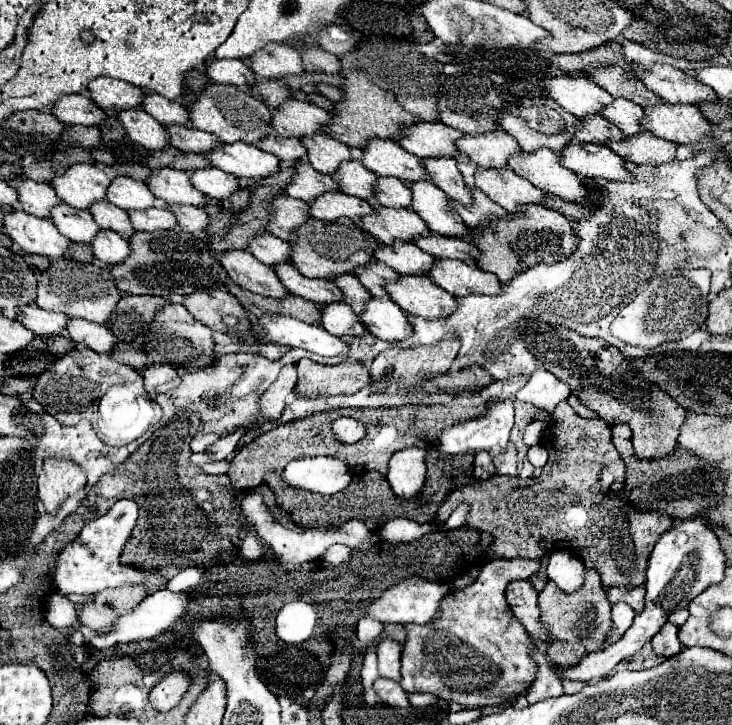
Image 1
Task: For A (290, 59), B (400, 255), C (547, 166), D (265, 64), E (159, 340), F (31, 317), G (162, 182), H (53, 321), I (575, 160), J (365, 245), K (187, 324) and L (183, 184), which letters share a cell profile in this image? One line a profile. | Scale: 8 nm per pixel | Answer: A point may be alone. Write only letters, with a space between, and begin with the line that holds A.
A D
B
C
E K
F H
G L
I
J

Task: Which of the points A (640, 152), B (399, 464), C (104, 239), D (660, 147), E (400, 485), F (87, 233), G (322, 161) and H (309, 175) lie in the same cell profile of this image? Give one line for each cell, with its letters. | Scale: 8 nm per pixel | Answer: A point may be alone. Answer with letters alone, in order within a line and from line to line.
A D
B E
C
F
G
H

